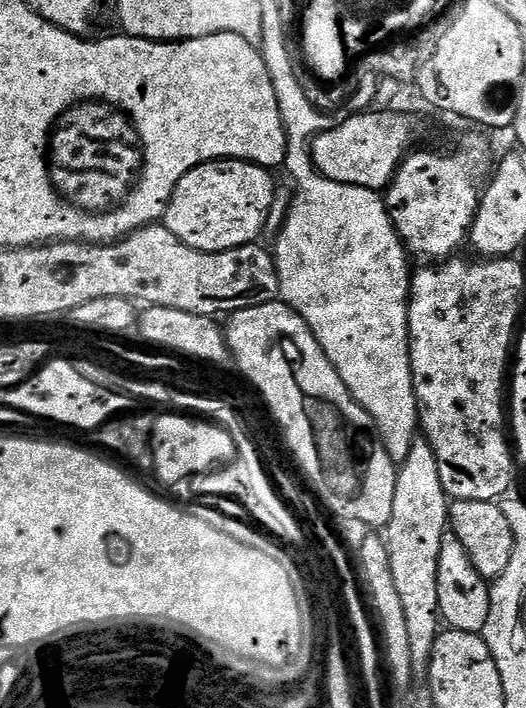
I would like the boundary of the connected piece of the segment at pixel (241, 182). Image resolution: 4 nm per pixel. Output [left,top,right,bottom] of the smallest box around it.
[162,160,276,252]

